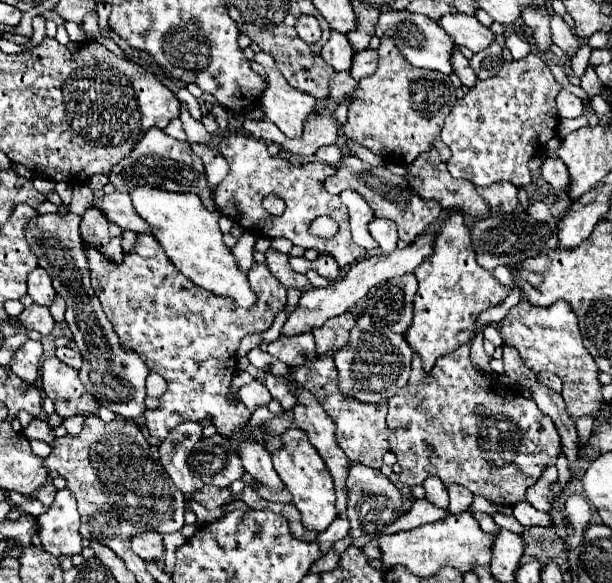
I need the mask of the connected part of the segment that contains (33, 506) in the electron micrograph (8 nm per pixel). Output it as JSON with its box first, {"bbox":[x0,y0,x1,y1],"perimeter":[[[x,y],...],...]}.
{"bbox":[21,497,47,517],"perimeter":[[[29,497],[29,499],[21,505],[21,511],[29,513],[29,515],[33,515],[33,517],[39,517],[39,515],[43,515],[43,513],[47,511],[47,507],[45,507],[41,501],[37,501],[37,499]]]}

